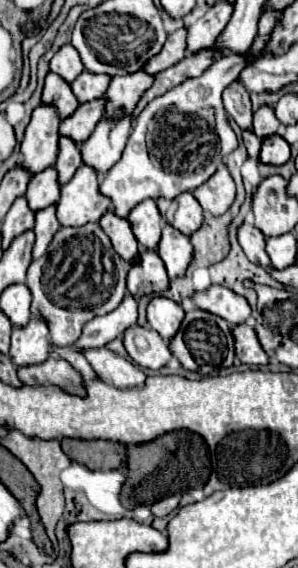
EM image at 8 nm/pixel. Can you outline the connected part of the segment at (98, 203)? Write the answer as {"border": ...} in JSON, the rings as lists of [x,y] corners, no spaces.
{"border":[[[82,165],[74,177],[62,185],[62,195],[56,207],[60,225],[80,227],[98,221],[102,213],[110,209],[110,199],[106,199],[98,187],[98,171],[90,165]]]}

